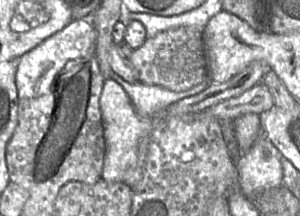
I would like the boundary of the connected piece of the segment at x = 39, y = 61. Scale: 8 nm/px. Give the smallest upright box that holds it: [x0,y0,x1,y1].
[16,17,96,100]

